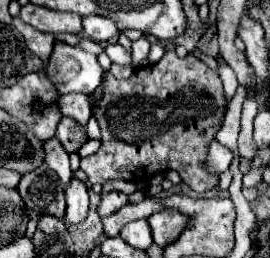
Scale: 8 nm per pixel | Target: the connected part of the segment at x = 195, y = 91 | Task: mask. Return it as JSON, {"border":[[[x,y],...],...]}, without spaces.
{"border":[[[165,52],[165,56],[157,64],[135,70],[127,80],[117,80],[113,74],[107,74],[105,96],[95,110],[95,116],[101,126],[101,148],[89,158],[83,158],[81,168],[87,172],[91,184],[105,184],[109,180],[143,184],[147,182],[147,178],[153,178],[153,174],[167,172],[171,168],[181,174],[183,182],[191,190],[199,194],[209,192],[217,188],[219,176],[205,170],[205,160],[209,144],[223,124],[225,110],[227,100],[219,74],[193,54],[179,58],[175,52]]]}

